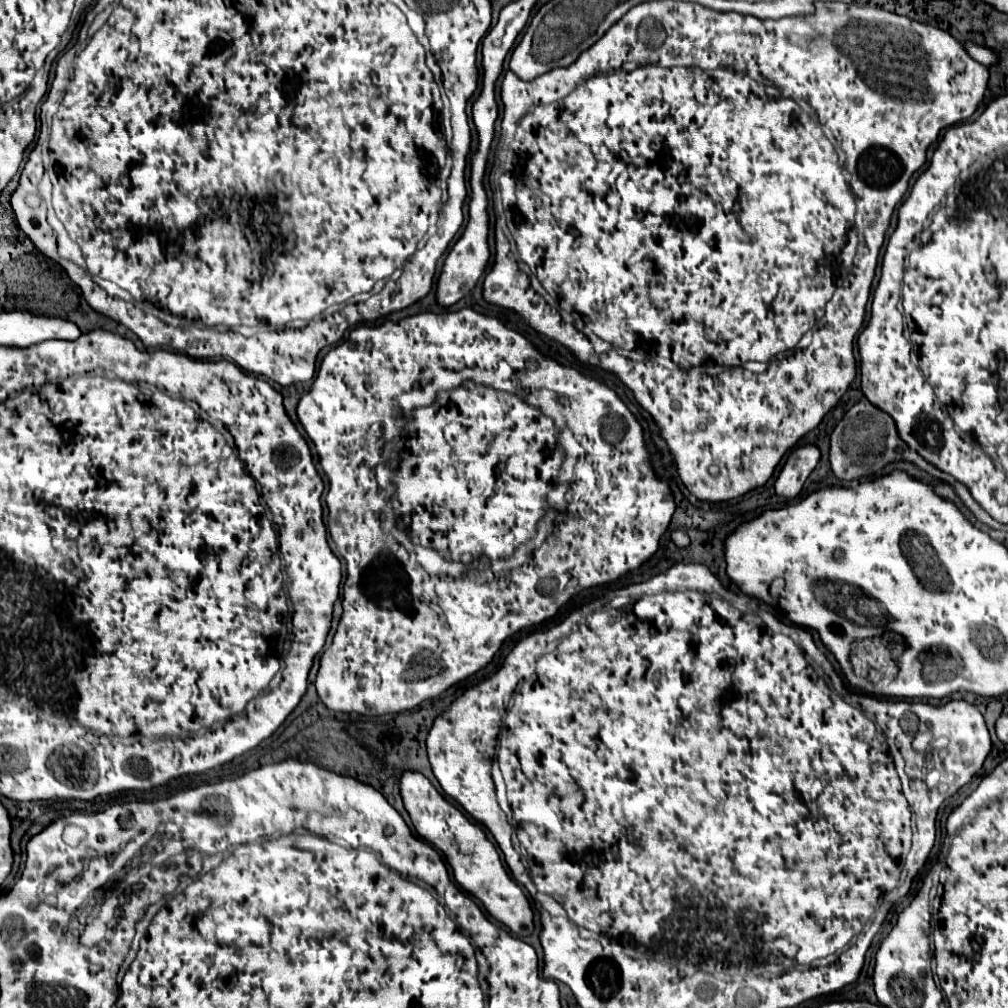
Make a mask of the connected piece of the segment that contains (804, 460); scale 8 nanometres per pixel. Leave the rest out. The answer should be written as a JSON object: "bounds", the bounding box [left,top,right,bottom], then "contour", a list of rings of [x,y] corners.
{"bounds":[775,445,819,499],"contour":[[[805,445],[791,451],[791,455],[787,457],[787,463],[783,465],[775,481],[775,493],[787,499],[793,499],[795,495],[799,495],[799,491],[803,489],[807,477],[817,467],[817,463],[819,463],[819,449],[815,445]]]}

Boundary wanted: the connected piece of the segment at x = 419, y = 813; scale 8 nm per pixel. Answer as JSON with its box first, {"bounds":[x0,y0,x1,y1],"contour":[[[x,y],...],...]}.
{"bounds":[401,773,533,937],"contour":[[[403,773],[401,777],[401,797],[405,803],[405,809],[413,821],[415,831],[423,841],[439,849],[447,863],[453,869],[455,881],[469,891],[473,897],[477,897],[487,913],[509,927],[515,935],[527,937],[533,933],[533,911],[529,905],[529,899],[521,891],[521,887],[507,875],[499,861],[499,853],[493,843],[489,843],[487,835],[481,827],[475,827],[459,809],[455,809],[451,803],[445,801],[445,797],[429,783],[427,777],[421,773]]]}

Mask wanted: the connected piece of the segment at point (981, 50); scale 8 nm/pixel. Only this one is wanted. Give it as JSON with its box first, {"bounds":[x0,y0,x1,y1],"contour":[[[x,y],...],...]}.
{"bounds":[965,43,999,65],"contour":[[[965,43],[965,49],[967,49],[967,53],[969,53],[975,61],[979,61],[979,63],[983,63],[983,65],[991,65],[991,63],[997,63],[997,61],[999,61],[997,53],[991,51],[991,49],[987,49],[987,47],[979,47],[979,45],[975,45],[975,43]]]}

